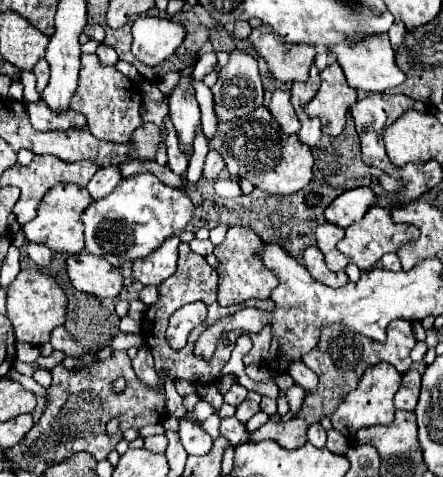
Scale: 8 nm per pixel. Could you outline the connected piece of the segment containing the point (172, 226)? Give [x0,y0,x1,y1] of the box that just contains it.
[82,172,194,268]

